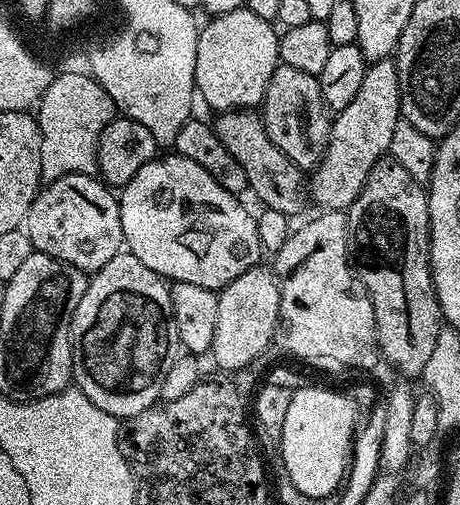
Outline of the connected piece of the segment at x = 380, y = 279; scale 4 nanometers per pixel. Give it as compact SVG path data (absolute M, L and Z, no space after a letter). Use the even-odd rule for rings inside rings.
M387 155L368 171L368 179L360 191L360 195L355 199L346 213L346 246L350 248L350 264L354 270L355 277L358 278L359 285L366 290L370 296L370 302L374 308L374 318L376 319L376 331L378 332L378 348L384 361L390 365L395 365L402 373L407 373L407 378L417 378L422 372L426 362L431 358L432 351L435 350L437 336L444 328L442 312L438 296L434 290L434 280L430 274L430 199L423 182L412 177L408 170L398 163L394 157Z

